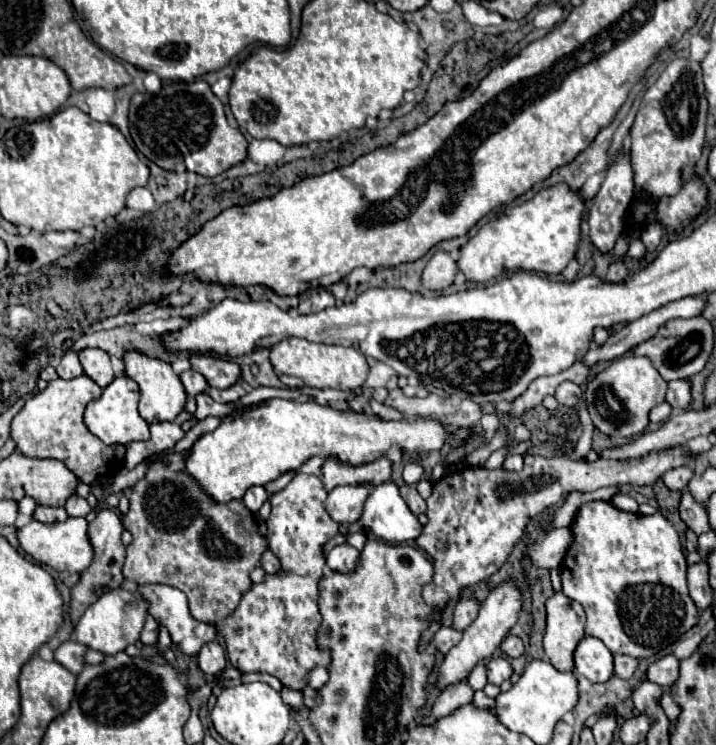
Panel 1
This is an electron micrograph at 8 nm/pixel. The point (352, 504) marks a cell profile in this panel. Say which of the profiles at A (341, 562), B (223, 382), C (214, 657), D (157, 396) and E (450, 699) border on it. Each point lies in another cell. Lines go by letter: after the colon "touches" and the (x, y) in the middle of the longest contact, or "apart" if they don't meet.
A: apart
B: apart
C: apart
D: apart
E: apart

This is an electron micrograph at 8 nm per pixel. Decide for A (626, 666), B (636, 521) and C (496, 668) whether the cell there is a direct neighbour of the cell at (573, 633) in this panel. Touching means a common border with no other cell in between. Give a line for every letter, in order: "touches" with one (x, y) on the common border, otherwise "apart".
A: apart
B: touches (582, 608)
C: apart

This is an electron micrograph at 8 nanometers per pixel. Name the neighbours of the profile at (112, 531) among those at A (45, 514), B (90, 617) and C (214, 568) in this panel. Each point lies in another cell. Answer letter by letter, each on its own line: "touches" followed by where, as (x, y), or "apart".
A: apart
B: touches (87, 608)
C: touches (122, 566)

